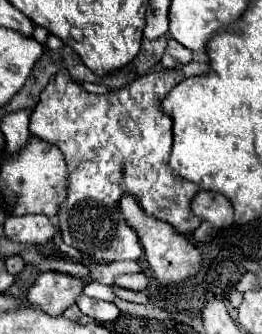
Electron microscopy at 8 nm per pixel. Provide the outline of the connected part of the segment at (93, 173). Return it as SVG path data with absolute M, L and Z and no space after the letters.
M207 62L153 70L129 86L103 96L83 90L67 68L59 70L49 80L31 114L29 132L35 138L57 146L65 156L67 198L57 214L65 244L91 256L97 264L139 260L139 238L125 224L117 208L123 194L135 196L145 214L169 222L179 234L191 234L191 230L199 228L201 220L189 208L199 186L175 178L169 168L173 120L163 112L161 102L175 84L189 76L205 74L207 70Z

